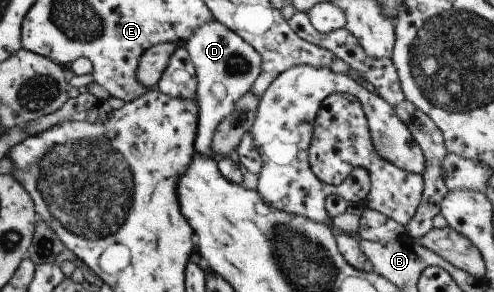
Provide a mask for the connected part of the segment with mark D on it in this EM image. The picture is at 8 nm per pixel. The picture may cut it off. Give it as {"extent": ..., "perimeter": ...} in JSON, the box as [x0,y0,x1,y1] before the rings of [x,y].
{"extent":[183,19,261,157],"perimeter":[[[214,19],[197,27],[183,46],[192,62],[197,83],[195,95],[199,110],[194,151],[199,156],[207,157],[216,126],[232,111],[236,100],[251,89],[259,74],[261,59],[251,45]]]}

